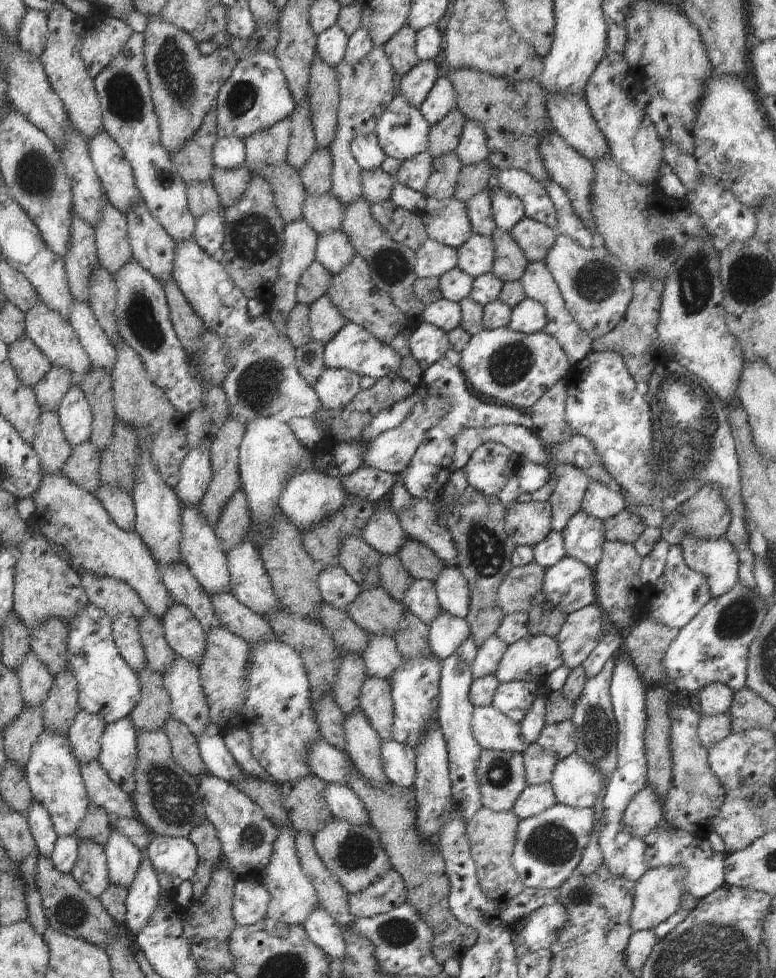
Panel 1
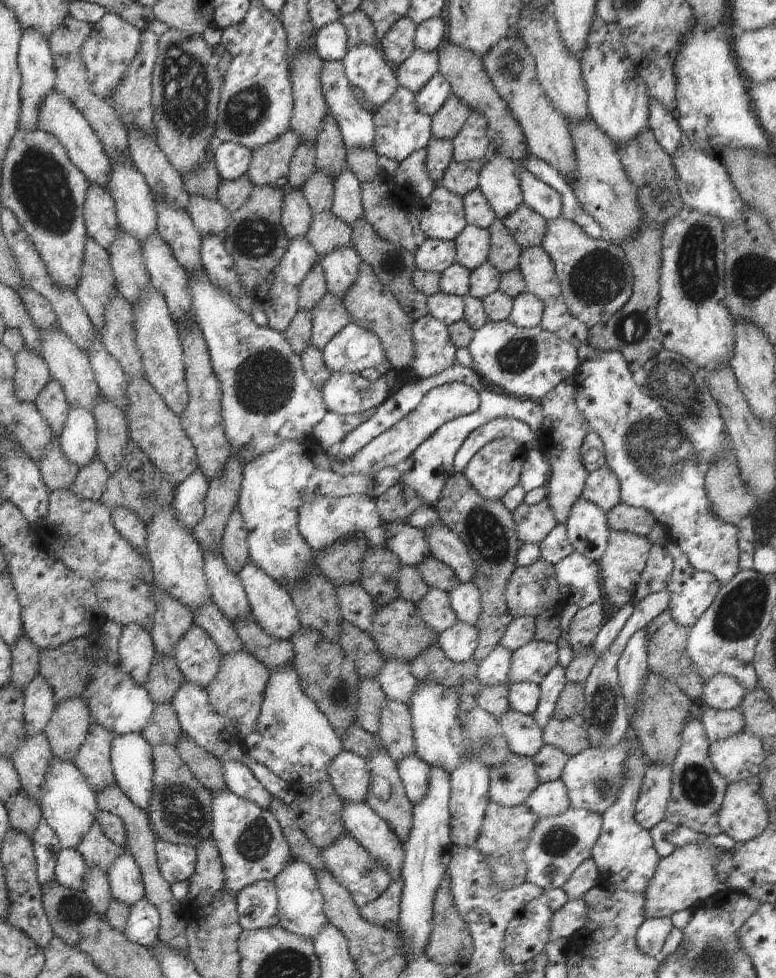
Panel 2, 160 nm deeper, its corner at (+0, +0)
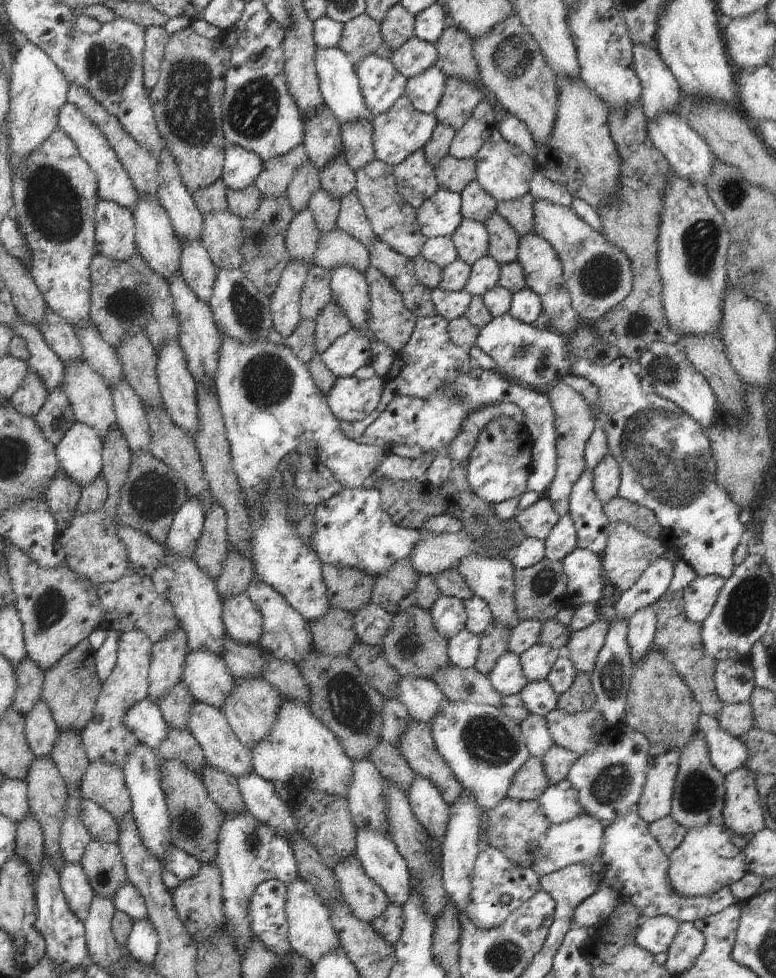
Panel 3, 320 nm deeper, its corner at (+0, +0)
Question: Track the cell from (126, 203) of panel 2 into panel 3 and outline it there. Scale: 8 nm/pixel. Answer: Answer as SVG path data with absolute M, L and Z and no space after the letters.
M139 197L137 205L132 212L135 222L137 252L145 260L148 268L164 277L165 280L171 275L180 274L179 260L182 244L176 234L174 234L174 229L166 209L156 201L151 201L147 197L144 199Z

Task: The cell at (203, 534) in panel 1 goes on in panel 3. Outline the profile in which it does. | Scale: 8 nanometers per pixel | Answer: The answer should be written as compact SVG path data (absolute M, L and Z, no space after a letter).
M247 593L222 600L222 620L227 636L238 644L258 646L263 616Z

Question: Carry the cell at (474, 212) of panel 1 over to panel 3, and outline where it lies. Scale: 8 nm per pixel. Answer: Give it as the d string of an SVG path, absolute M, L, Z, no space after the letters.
M472 181L460 194L461 215L464 219L483 223L495 211L497 200L478 181Z

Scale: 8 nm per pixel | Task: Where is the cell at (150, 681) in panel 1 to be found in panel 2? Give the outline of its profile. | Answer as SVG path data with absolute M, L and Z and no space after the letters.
M170 703L155 704L155 709L146 729L141 735L150 743L156 745L172 745L176 748L178 741L183 738L176 711Z

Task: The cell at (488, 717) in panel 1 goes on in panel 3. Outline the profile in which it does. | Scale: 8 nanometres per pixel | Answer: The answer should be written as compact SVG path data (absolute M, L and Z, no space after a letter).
M528 715L520 724L521 731L532 757L541 758L554 744L545 717Z

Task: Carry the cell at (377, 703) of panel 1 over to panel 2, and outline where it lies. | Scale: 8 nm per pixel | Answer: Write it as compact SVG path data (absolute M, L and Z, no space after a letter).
M387 698L379 718L381 746L398 764L404 757L416 754L411 714L405 704Z

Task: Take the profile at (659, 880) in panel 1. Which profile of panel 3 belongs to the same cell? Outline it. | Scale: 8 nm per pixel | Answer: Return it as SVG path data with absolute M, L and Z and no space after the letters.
M707 824L687 830L682 844L668 856L668 878L673 891L685 897L699 897L738 882L747 868L743 851L732 842L733 834L724 824Z

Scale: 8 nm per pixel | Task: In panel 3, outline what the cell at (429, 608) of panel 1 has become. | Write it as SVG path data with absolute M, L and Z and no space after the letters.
M440 595L430 610L436 630L448 640L465 629L467 614L464 603L446 595Z

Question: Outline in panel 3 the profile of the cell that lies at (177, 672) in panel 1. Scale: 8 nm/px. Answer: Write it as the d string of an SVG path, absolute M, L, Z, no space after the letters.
M195 702L188 719L188 730L194 735L194 738L202 747L206 764L221 770L223 773L232 775L237 779L254 773L251 749L244 746L242 742L238 740L238 737L234 734L230 724L228 724L222 710L204 703Z

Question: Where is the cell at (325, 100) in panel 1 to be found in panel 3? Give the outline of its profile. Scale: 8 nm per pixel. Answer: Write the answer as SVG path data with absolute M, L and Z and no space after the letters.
M341 152L329 165L319 171L321 188L338 202L355 190L355 174Z

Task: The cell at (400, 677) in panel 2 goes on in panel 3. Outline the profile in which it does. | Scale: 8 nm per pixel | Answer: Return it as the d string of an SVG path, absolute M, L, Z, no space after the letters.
M413 676L399 678L396 698L406 707L413 720L429 727L437 713L448 702L432 679Z

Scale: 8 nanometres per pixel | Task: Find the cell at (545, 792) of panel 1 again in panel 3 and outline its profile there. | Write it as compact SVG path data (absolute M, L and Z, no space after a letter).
M564 779L550 786L539 796L538 804L552 825L559 825L586 814L577 797L577 790Z

